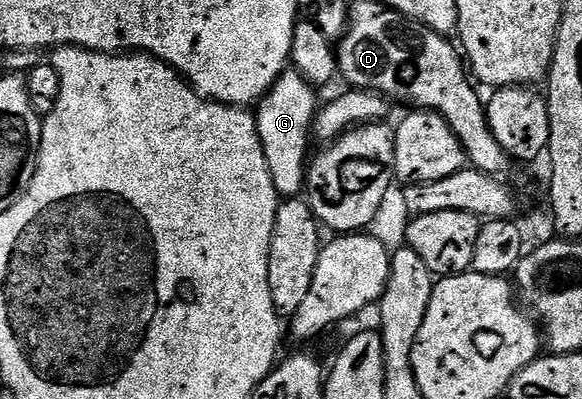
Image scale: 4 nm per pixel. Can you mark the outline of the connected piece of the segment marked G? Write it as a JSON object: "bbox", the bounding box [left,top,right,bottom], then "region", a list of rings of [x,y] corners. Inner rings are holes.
{"bbox":[254,68,317,199],"region":[[[288,68],[276,79],[270,91],[257,103],[254,111],[257,133],[261,140],[261,148],[265,152],[265,164],[269,164],[269,176],[273,176],[273,188],[284,199],[302,195],[307,181],[307,167],[309,165],[309,153],[307,149],[313,143],[313,127],[317,113],[317,101],[315,102],[316,87],[311,86],[294,69]]]}

